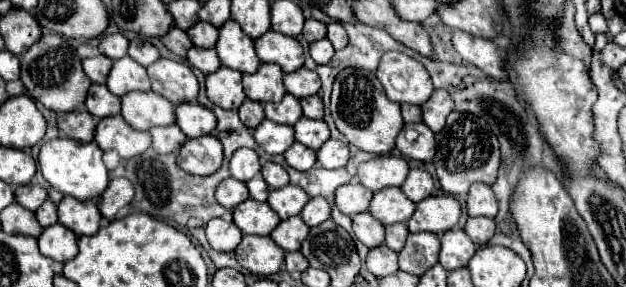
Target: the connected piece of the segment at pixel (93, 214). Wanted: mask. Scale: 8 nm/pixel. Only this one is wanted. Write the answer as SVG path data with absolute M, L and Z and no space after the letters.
M65 196L59 202L57 212L59 212L59 222L63 226L67 226L69 230L73 230L77 236L95 234L99 230L101 214L99 214L95 202L91 202L91 200L81 202L73 196Z

